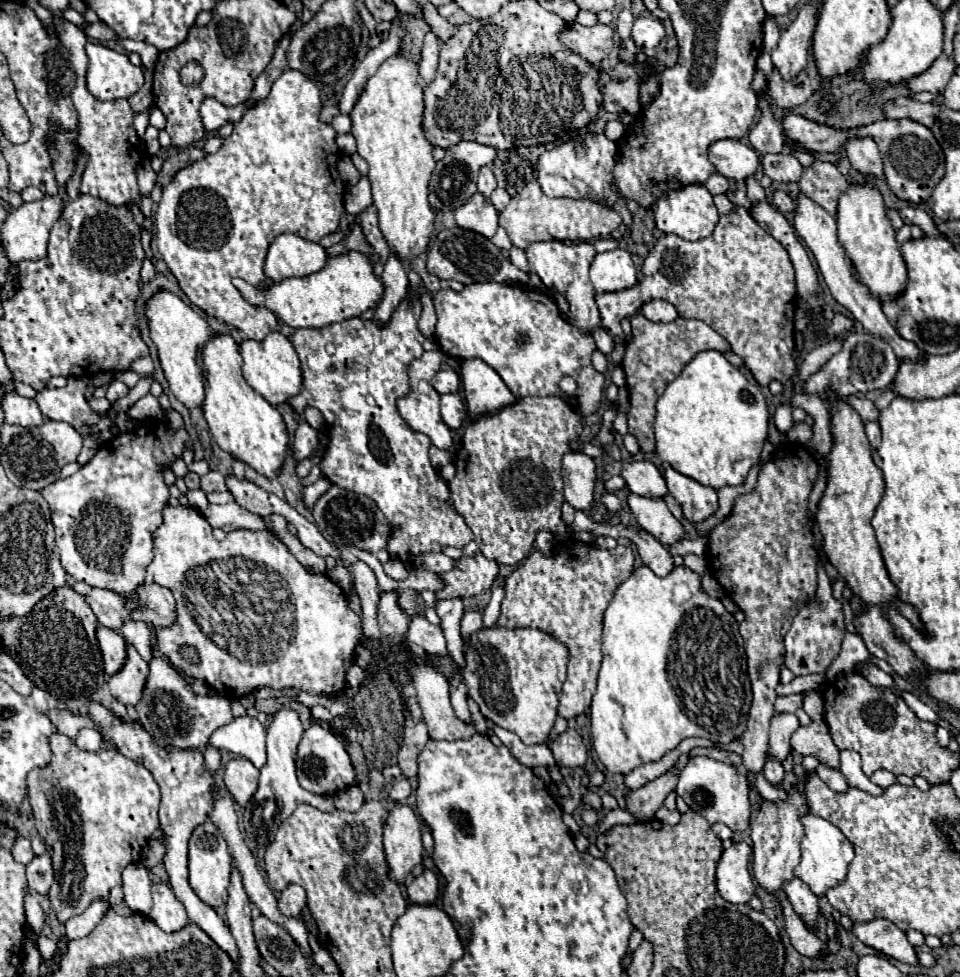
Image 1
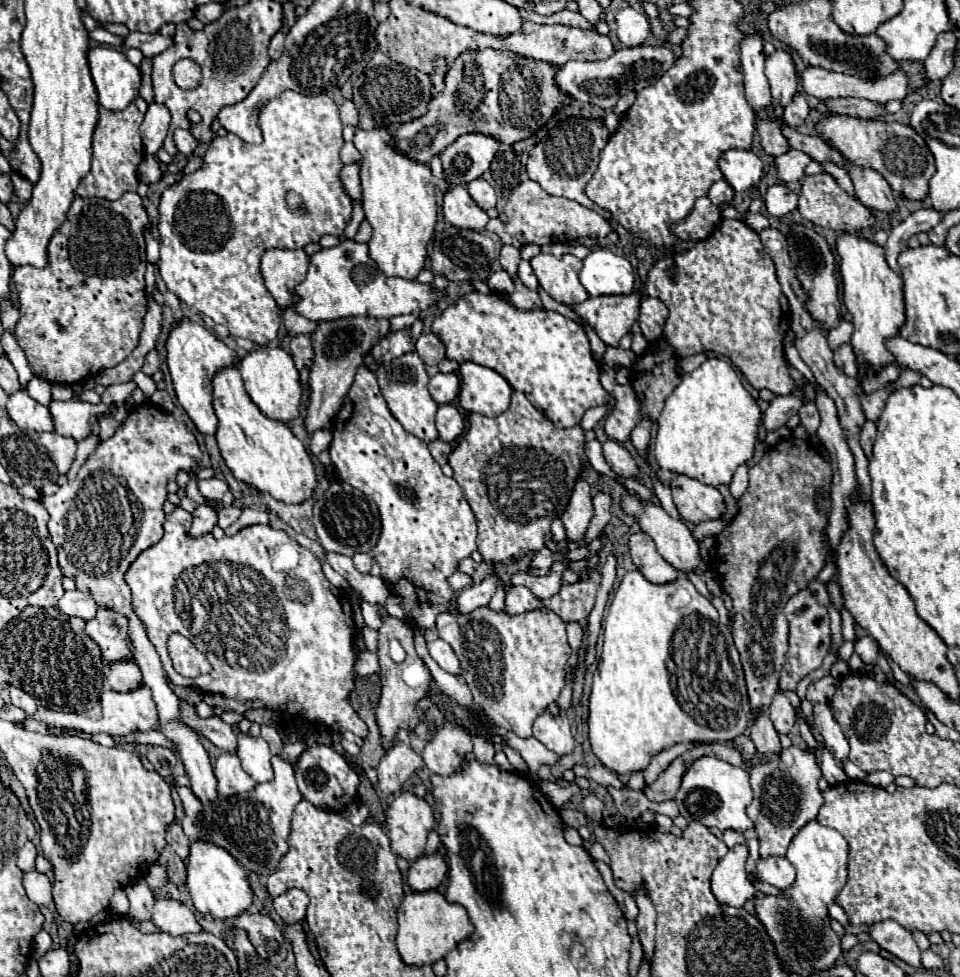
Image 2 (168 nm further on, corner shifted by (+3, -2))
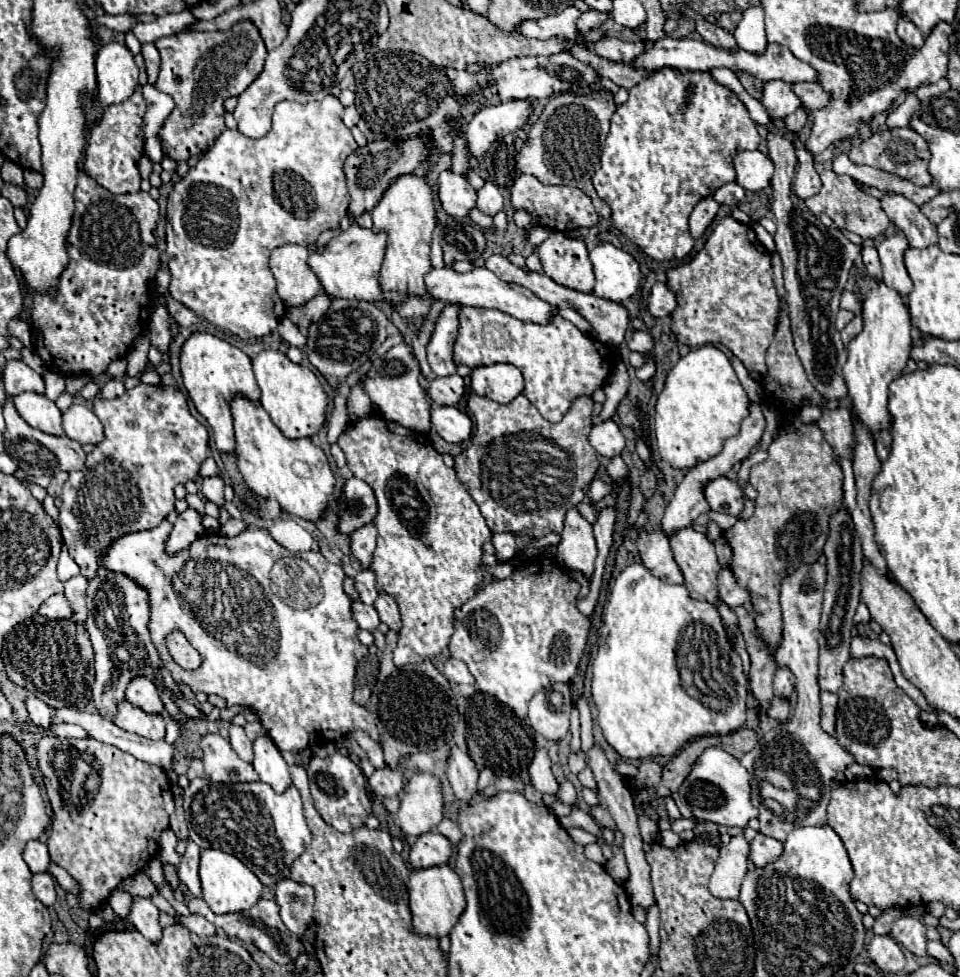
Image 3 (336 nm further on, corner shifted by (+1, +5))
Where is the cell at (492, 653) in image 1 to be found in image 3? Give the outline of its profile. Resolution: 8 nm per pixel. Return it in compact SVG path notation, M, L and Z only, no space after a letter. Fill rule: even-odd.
M537 557L517 567L509 579L485 585L455 611L455 631L449 641L449 653L467 663L477 681L477 689L505 703L519 719L527 719L527 707L535 693L545 691L553 683L569 683L577 673L589 635L589 619L585 619L575 607L577 593L579 583L571 581L555 559ZM477 653L481 653L483 659L477 661Z

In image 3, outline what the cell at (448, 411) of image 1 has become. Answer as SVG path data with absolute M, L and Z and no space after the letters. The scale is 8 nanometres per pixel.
M437 405L431 411L433 429L449 443L463 443L471 437L473 423L467 413L461 413L453 405Z

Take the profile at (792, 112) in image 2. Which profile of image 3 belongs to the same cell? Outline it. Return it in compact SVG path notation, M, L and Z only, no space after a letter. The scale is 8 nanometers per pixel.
M799 107L795 113L787 115L787 117L785 117L785 123L787 123L789 131L799 133L799 131L803 129L803 125L807 123L807 111L805 111L805 107Z

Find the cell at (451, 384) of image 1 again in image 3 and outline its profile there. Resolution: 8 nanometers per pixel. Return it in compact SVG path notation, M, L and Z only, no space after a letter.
M457 373L445 375L445 377L435 377L433 381L429 381L429 387L427 387L429 397L437 405L457 405L463 391L465 391L463 377Z

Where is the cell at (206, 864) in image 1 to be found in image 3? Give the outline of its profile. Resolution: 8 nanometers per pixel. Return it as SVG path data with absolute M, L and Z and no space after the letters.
M219 849L201 851L199 877L201 877L201 887L203 887L203 901L217 915L251 909L259 901L261 891L263 891L261 881L255 877L255 873L251 869L247 869L237 857L223 853Z

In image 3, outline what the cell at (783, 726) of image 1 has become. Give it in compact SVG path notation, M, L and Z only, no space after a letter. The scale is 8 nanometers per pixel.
M777 669L775 671L775 679L773 679L773 689L775 689L775 697L789 701L793 695L793 675L787 669Z

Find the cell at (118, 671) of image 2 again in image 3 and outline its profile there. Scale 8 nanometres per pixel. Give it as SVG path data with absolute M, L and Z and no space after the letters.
M143 675L133 677L125 689L125 699L135 703L137 707L143 707L143 711L147 713L159 713L159 715L165 713L163 703L155 691L155 685L149 677L143 677Z

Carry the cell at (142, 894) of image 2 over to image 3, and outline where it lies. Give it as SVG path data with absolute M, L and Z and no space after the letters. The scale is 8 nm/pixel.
M133 897L131 909L129 909L129 915L125 917L125 921L131 923L149 941L159 941L161 927L157 923L157 919L159 919L159 909L153 905L151 899Z

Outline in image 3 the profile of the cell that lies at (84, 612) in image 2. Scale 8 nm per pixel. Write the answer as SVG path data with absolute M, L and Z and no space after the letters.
M55 593L39 607L39 615L47 619L69 619L73 615L73 607L67 601L65 593Z

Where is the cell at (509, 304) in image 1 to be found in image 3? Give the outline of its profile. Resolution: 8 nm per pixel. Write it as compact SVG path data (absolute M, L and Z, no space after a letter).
M461 307L459 309L459 333L453 347L453 361L465 363L469 367L493 365L493 363L511 363L515 365L525 379L527 399L537 407L537 411L551 423L559 423L569 411L571 403L579 397L591 397L597 389L603 389L607 377L613 371L613 357L609 349L599 343L595 337L579 331L571 321L555 315L545 325L529 323L515 319L497 309L479 309L479 307Z

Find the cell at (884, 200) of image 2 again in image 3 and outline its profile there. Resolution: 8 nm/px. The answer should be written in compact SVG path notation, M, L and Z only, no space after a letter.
M885 195L879 199L889 219L907 235L911 247L925 249L937 243L937 227L919 211L919 207L907 201L903 195Z

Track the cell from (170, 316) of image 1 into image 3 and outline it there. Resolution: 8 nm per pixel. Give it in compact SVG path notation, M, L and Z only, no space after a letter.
M197 331L183 343L179 367L183 385L197 411L207 419L217 449L223 453L233 453L233 417L229 411L229 399L237 393L243 393L249 399L259 399L259 389L251 371L251 359L231 343L211 333Z

